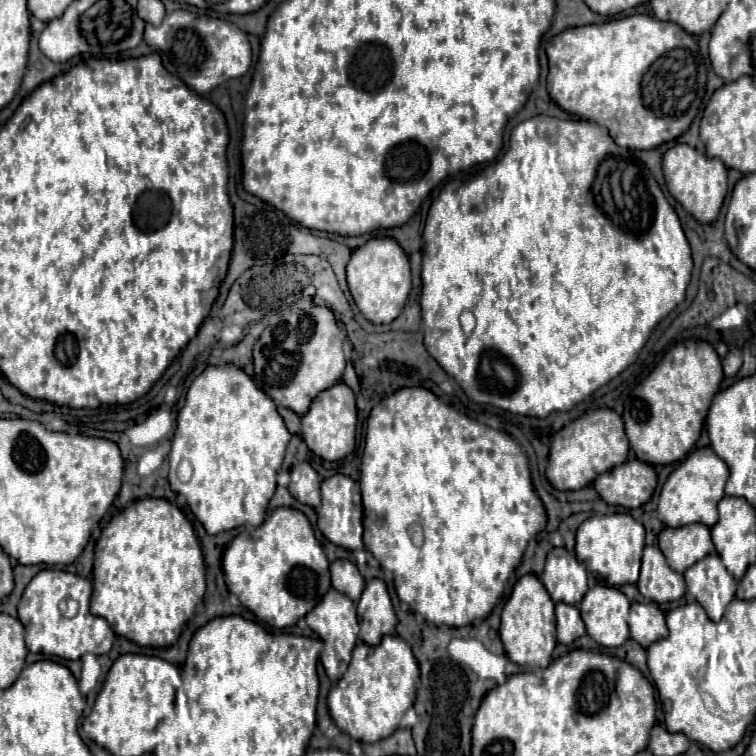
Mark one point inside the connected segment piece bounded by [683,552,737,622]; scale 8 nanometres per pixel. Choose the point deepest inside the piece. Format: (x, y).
(708, 581)

